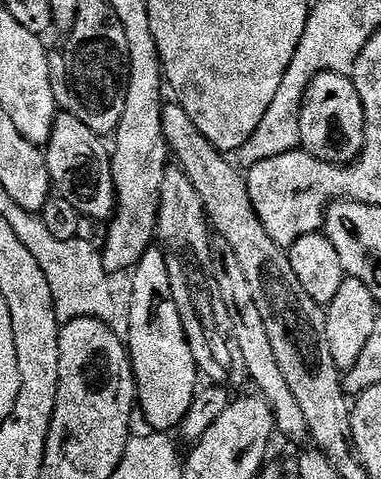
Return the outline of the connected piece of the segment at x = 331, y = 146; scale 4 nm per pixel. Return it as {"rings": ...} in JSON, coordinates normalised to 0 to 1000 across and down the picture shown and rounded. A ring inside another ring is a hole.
{"rings":[[[864,146],[829,154],[806,188],[806,221],[795,232],[795,307],[811,322],[850,340],[927,344],[958,317],[958,230],[937,192],[937,175],[924,163]]]}

